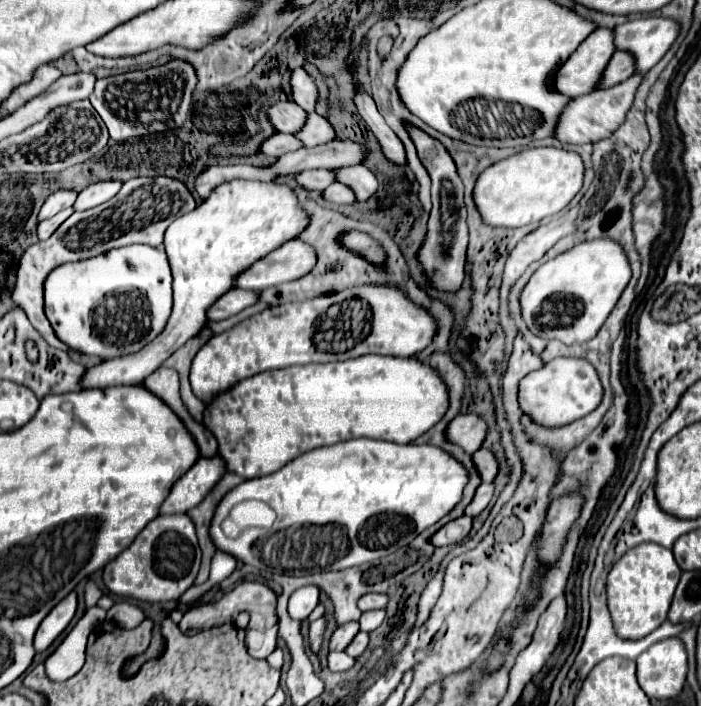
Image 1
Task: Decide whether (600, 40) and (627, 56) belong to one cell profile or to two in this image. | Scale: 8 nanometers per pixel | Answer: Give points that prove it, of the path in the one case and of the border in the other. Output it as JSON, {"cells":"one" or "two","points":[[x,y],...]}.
{"cells":"two","points":[[599,87],[601,79],[604,78],[605,71],[609,66],[610,60],[613,58],[613,55],[618,50]]}

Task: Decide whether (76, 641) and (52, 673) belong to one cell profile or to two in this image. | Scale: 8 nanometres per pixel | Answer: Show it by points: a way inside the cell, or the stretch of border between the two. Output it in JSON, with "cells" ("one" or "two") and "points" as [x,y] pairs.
{"cells":"one","points":[[67,657]]}

